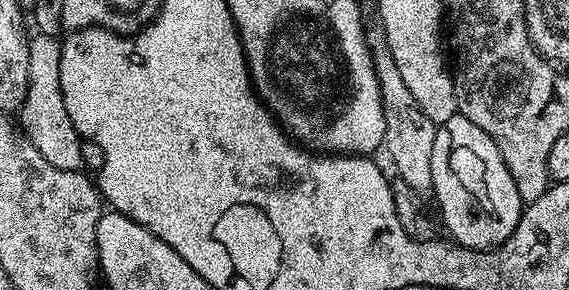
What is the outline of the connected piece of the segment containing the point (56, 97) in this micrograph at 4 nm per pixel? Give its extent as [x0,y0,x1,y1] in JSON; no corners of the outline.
[19,32,83,170]

